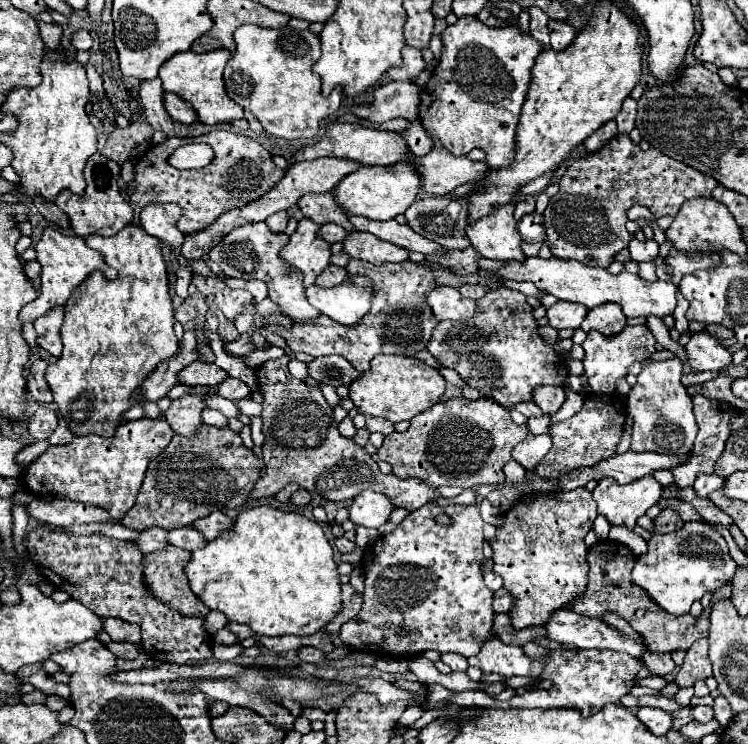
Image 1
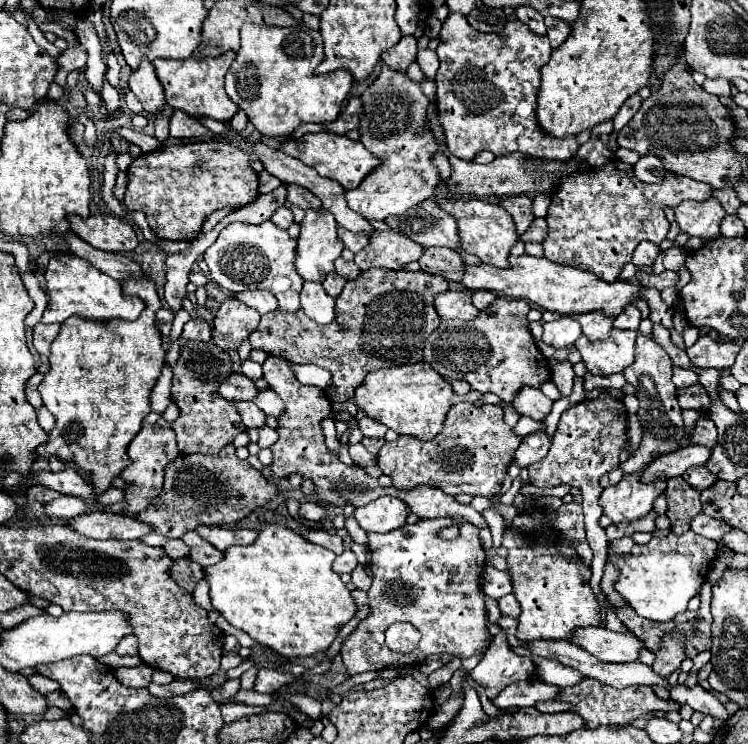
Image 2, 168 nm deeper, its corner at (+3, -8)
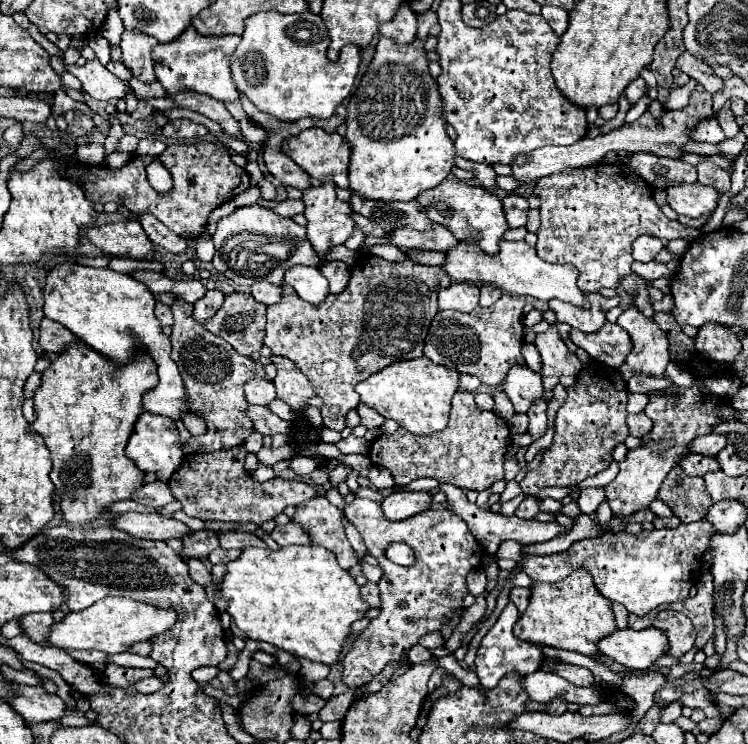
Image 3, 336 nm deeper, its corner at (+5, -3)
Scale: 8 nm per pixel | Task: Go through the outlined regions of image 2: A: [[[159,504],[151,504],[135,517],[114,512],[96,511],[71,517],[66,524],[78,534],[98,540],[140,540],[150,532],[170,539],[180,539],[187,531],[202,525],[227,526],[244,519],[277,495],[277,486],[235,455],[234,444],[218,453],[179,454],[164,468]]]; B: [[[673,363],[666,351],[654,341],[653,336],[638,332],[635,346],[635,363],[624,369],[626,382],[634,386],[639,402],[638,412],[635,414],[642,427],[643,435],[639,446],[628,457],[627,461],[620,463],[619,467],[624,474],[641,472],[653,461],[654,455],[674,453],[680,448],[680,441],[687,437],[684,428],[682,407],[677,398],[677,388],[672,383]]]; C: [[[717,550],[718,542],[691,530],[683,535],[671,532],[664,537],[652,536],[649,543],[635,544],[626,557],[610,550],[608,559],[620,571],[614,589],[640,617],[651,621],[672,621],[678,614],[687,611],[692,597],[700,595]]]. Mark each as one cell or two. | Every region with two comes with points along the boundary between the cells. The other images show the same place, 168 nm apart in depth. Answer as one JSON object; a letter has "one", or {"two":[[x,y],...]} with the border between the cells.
{"A":{"two":[[134,517],[149,524],[153,531]]},"B":"one","C":"one"}

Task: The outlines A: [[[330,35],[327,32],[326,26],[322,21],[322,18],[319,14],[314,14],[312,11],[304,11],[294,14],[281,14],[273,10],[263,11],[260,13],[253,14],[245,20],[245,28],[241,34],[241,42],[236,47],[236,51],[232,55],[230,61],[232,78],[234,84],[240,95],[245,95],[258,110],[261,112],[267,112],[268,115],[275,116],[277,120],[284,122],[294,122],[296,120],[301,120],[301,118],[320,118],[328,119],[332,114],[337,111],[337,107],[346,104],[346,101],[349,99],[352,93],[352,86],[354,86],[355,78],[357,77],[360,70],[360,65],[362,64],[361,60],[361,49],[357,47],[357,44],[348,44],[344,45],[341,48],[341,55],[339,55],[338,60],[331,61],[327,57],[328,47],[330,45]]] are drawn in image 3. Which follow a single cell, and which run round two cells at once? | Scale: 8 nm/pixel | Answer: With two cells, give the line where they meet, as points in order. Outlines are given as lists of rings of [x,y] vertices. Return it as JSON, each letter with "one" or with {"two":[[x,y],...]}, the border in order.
{"A":"one"}

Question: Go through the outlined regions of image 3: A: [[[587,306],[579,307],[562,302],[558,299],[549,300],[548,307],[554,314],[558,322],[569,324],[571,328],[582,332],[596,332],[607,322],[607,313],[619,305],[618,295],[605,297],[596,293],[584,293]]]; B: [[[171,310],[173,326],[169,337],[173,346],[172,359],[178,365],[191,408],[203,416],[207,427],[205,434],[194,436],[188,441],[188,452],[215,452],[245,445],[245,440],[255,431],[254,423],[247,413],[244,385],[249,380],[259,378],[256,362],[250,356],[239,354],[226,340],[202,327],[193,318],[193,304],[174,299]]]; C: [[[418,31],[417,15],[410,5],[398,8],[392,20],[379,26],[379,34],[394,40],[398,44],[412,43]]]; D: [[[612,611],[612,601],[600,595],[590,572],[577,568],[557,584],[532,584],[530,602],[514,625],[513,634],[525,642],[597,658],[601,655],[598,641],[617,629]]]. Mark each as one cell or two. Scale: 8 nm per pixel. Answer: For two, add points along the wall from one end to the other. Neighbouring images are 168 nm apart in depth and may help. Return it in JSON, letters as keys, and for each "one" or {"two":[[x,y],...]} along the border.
{"A":"one","B":"one","C":"one","D":"one"}

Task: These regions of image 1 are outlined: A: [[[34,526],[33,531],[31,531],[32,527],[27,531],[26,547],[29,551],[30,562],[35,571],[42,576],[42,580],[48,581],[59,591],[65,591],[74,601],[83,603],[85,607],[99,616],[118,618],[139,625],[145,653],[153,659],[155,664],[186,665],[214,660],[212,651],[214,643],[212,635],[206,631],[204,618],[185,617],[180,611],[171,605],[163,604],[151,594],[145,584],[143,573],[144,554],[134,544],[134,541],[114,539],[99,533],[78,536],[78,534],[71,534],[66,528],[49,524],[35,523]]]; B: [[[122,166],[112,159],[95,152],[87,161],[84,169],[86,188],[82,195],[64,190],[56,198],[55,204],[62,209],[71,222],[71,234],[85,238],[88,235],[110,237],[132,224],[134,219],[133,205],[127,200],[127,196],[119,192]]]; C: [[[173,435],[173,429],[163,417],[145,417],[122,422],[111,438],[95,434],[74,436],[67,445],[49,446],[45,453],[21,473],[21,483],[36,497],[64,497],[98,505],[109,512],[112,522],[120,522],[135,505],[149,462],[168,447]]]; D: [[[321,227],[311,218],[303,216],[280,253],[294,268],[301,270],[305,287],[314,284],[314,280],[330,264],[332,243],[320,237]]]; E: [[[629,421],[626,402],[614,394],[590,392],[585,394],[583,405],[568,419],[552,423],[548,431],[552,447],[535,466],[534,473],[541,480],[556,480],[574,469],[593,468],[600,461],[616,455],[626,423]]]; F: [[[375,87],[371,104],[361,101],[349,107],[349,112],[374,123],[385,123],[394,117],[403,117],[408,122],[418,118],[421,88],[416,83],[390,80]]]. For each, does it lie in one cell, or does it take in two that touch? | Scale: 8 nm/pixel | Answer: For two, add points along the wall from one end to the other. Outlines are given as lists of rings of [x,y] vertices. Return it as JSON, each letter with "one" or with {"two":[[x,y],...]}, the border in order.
{"A":"one","B":"one","C":"one","D":"one","E":"one","F":"one"}

